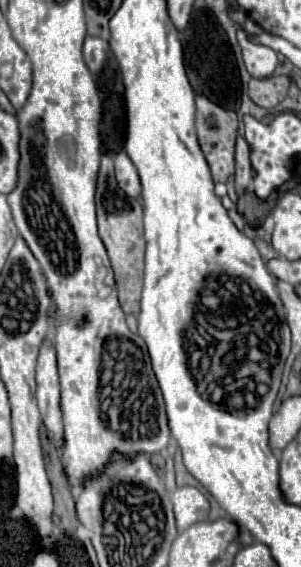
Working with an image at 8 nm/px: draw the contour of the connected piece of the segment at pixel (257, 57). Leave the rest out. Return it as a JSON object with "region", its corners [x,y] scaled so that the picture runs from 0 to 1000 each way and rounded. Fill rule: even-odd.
{"region":[[[821,34],[821,41],[807,44],[807,51],[787,55],[787,69],[794,69],[794,79],[801,79],[814,118],[821,118],[827,132],[841,139],[887,139],[887,136],[900,136],[907,125],[914,125],[914,90],[894,86],[894,83],[874,83],[874,79],[834,76],[814,65],[814,55],[860,58],[867,51],[834,34]]]}

